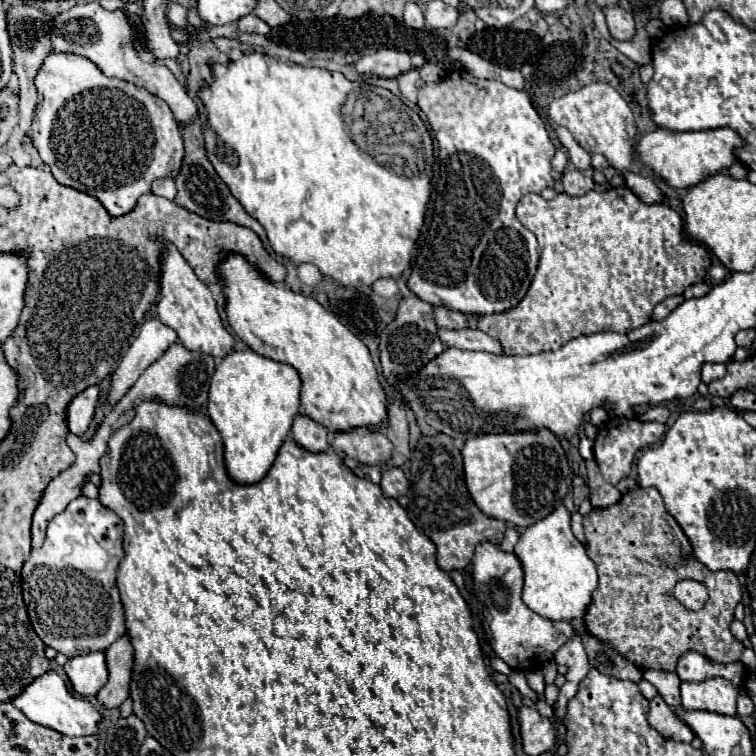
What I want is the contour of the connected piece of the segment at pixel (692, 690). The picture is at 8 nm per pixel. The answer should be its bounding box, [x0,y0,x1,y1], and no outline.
[681,678,739,716]

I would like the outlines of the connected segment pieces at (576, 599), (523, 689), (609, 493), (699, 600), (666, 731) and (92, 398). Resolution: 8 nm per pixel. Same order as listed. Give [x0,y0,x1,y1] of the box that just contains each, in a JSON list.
[[515,504,597,620],[509,670,535,698],[587,460,621,508],[675,580,707,610],[649,696,695,742],[67,386,99,436]]

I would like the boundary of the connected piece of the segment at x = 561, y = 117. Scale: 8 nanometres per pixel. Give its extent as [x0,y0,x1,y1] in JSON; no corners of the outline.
[549,84,637,172]

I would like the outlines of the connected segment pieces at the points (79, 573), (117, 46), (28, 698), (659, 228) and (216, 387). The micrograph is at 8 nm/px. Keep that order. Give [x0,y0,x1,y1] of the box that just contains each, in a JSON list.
[[21,496,125,658],[51,2,197,124],[9,670,99,736],[477,186,711,356],[207,348,301,484]]

